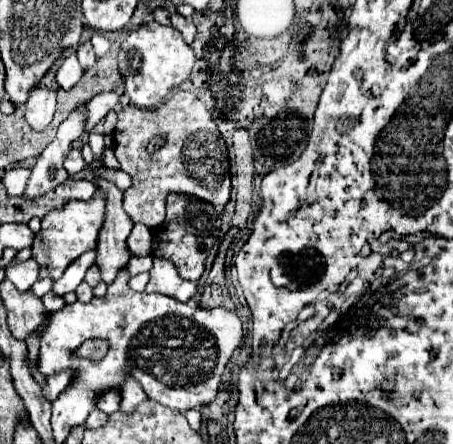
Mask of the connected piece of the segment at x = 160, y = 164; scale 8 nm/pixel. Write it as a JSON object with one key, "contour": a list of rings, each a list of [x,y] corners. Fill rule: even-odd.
{"contour":[[[175,92],[163,106],[155,110],[141,110],[125,106],[119,112],[115,126],[115,152],[123,172],[133,178],[131,188],[125,192],[123,208],[133,222],[141,222],[155,230],[165,220],[165,200],[169,194],[185,194],[211,202],[215,208],[225,208],[231,198],[231,172],[225,140],[221,138],[209,110],[203,102],[189,92]],[[153,136],[163,136],[165,144],[149,154],[147,144]],[[213,178],[215,182],[207,180]]]}

